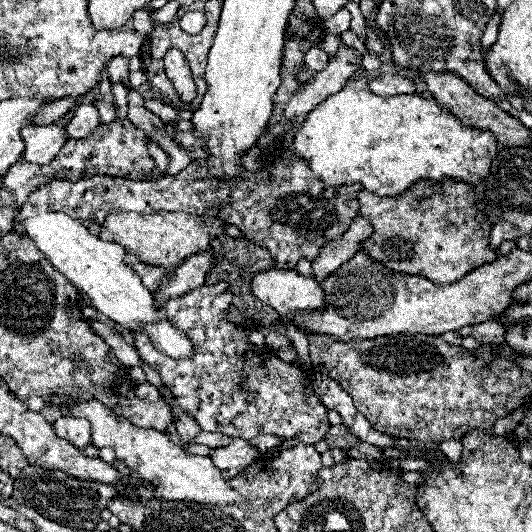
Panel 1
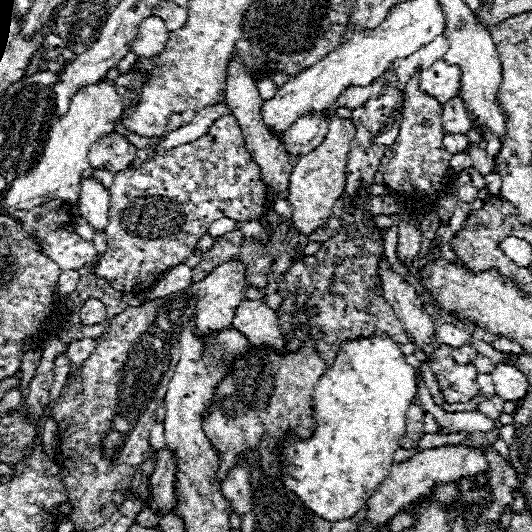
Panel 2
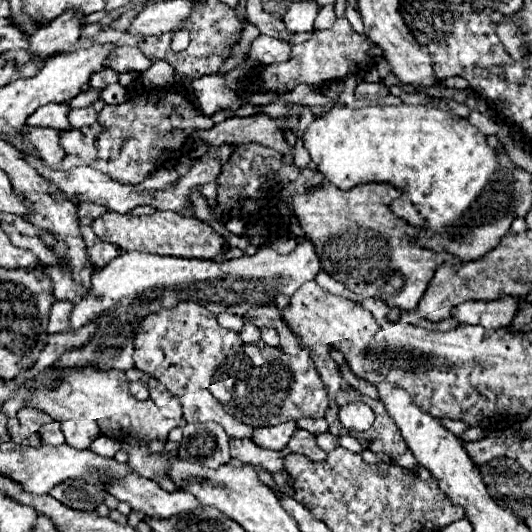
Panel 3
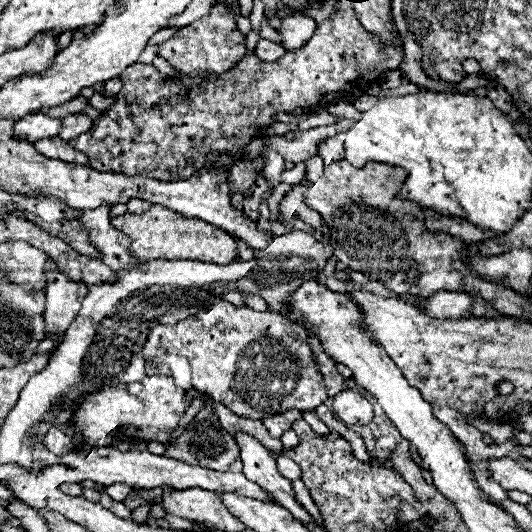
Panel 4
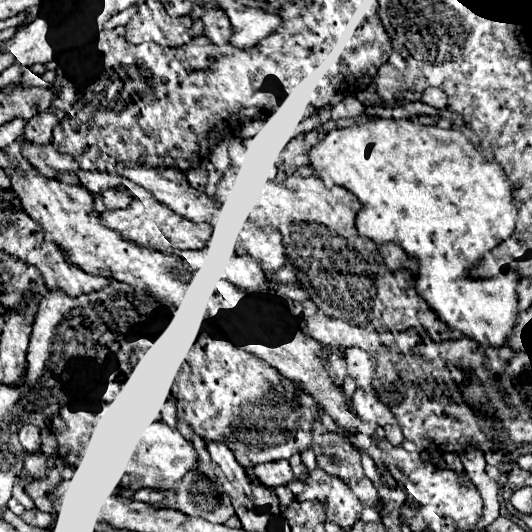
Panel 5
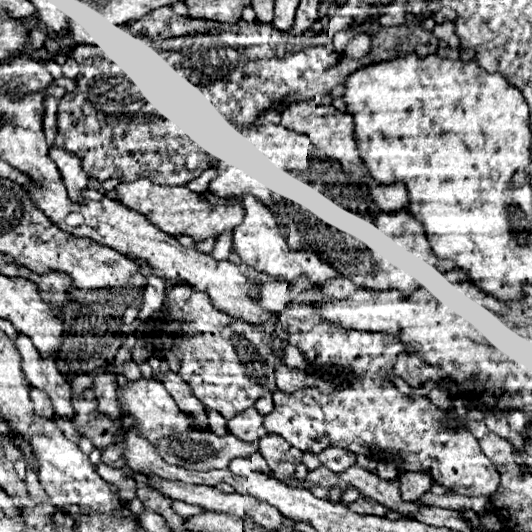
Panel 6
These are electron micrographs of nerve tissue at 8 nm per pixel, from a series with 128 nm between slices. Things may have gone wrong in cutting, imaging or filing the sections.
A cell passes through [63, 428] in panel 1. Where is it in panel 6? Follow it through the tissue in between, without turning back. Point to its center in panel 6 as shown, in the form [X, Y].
[45, 408]

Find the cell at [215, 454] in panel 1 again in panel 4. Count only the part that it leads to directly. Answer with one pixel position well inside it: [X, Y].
[277, 427]

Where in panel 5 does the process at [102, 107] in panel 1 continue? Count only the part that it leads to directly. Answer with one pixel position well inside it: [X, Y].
[40, 131]

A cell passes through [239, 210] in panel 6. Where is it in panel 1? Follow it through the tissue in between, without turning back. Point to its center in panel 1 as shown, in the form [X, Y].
[157, 240]

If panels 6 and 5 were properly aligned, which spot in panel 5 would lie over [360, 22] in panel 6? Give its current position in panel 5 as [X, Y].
[340, 88]

